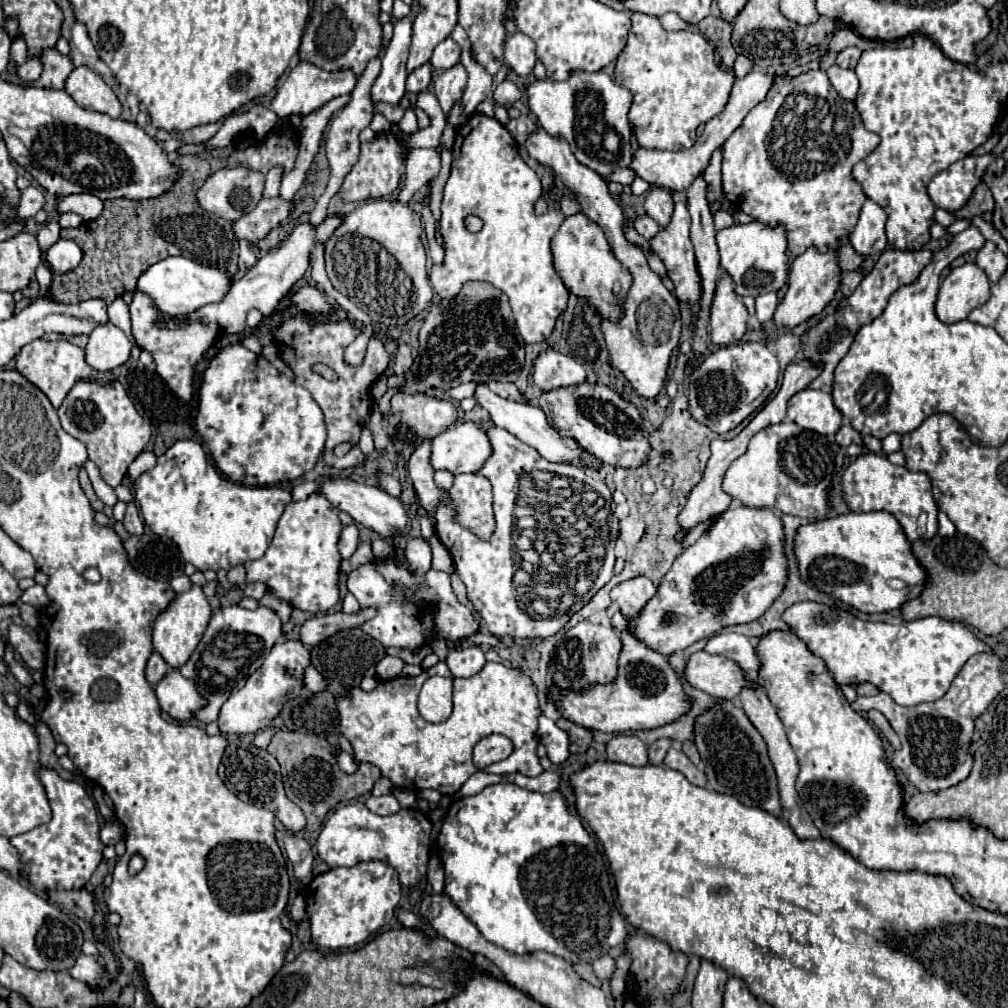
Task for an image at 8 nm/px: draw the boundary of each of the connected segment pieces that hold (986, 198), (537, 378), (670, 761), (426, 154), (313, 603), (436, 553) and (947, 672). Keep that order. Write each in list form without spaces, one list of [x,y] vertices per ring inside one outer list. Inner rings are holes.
[[[982,182],[982,184],[976,186],[970,202],[968,202],[962,210],[958,210],[958,212],[954,212],[954,214],[956,214],[958,218],[972,218],[972,216],[980,216],[982,212],[992,210],[992,208],[994,208],[994,196],[992,196],[988,184]]]
[[[552,348],[544,350],[534,362],[534,384],[542,392],[550,392],[562,386],[574,386],[586,382],[586,370],[574,358],[564,356]]]
[[[670,748],[668,754],[666,754],[666,758],[664,758],[664,764],[666,764],[668,768],[672,768],[672,770],[682,772],[692,784],[696,784],[696,786],[706,786],[706,776],[704,776],[704,772],[700,772],[700,770],[688,760],[688,756],[686,756],[682,750]]]
[[[434,148],[410,149],[406,158],[404,184],[398,192],[400,202],[410,202],[412,196],[440,172],[440,158]]]
[[[310,494],[304,502],[290,502],[276,524],[276,534],[266,554],[260,560],[248,562],[246,580],[264,582],[278,598],[290,602],[292,606],[306,612],[328,612],[338,600],[338,574],[340,574],[340,554],[338,538],[342,532],[342,522],[326,496]]]
[[[432,534],[428,540],[428,546],[432,548],[432,568],[434,570],[442,570],[446,574],[454,572],[454,564],[452,564],[452,556],[450,552],[444,548],[444,544],[440,542],[440,538],[436,534]]]
[[[798,602],[784,612],[784,622],[788,622],[814,654],[826,660],[838,684],[858,686],[860,682],[872,682],[900,706],[940,700],[948,692],[952,678],[960,672],[960,666],[964,666],[972,654],[990,652],[964,624],[938,616],[912,620],[906,622],[906,626],[884,624],[864,622],[852,612],[824,604]]]

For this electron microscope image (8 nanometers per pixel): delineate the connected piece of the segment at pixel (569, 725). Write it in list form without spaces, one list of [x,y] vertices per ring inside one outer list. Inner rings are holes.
[[[566,718],[556,720],[556,726],[568,732],[568,736],[570,736],[570,752],[572,754],[582,754],[582,752],[586,752],[590,748],[592,732],[588,728],[582,728],[582,726],[566,720]]]

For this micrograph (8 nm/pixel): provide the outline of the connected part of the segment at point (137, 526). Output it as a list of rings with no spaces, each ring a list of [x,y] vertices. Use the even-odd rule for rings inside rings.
[[[134,502],[128,504],[128,510],[126,510],[126,516],[124,516],[124,528],[130,532],[130,534],[142,534],[144,532],[144,522],[138,514],[138,508]]]

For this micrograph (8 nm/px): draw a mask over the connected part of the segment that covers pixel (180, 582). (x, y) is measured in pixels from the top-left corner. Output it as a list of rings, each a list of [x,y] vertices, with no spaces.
[[[180,575],[172,578],[169,584],[176,594],[186,592],[191,587],[191,581],[186,575]]]

